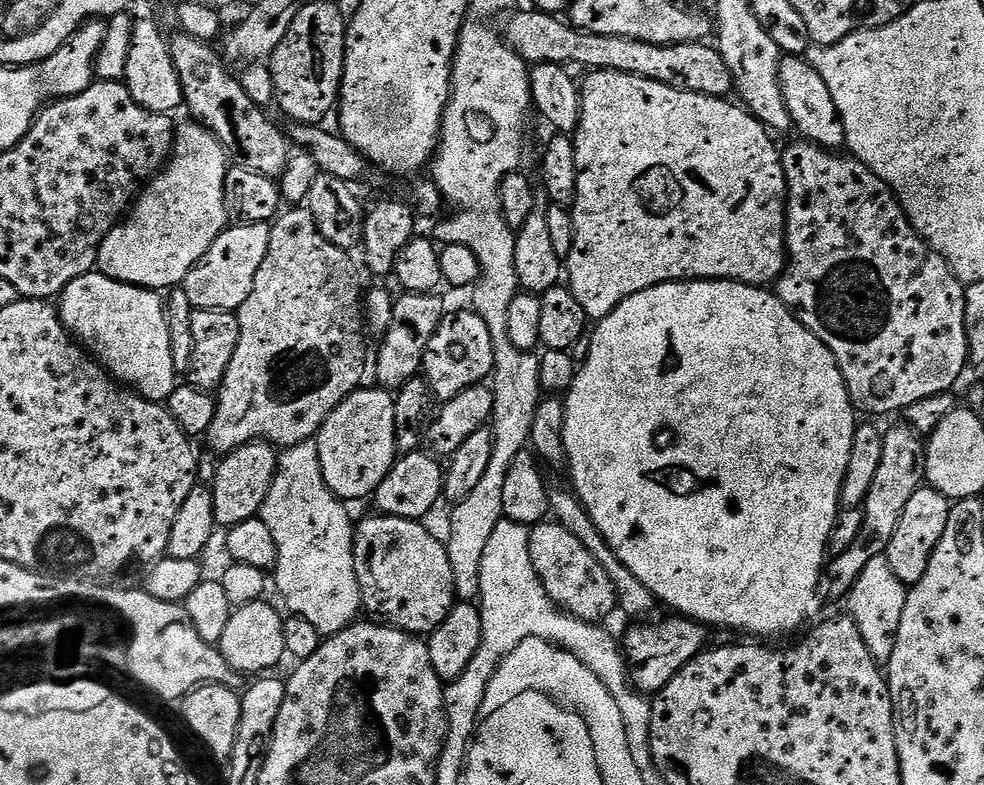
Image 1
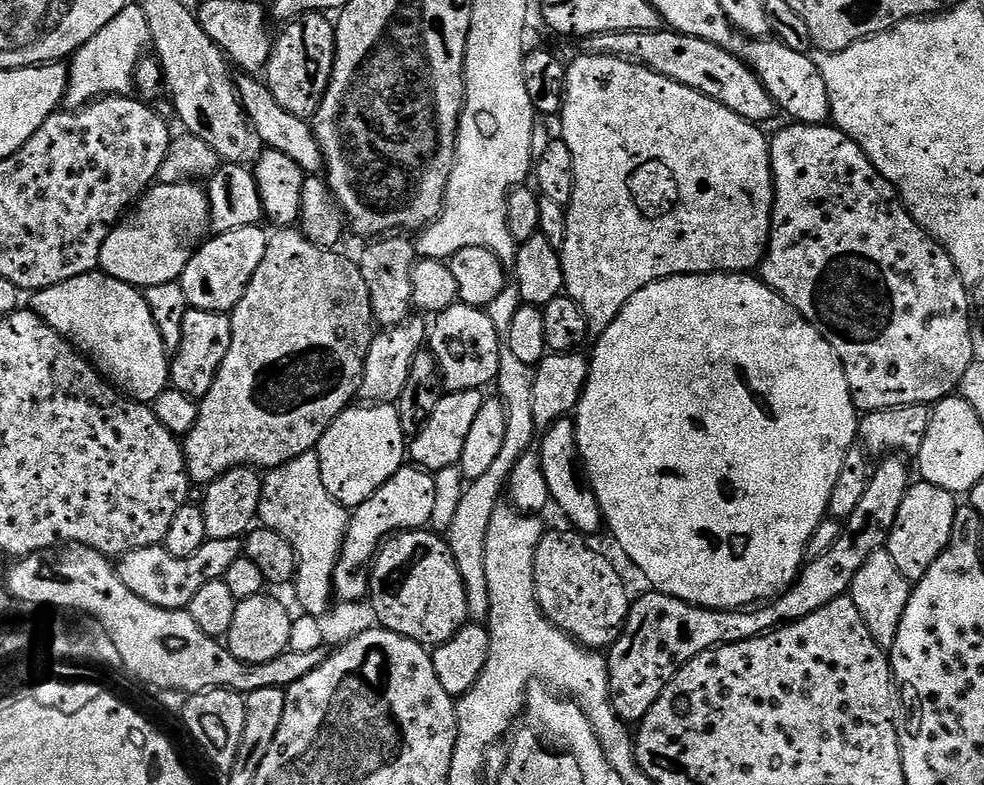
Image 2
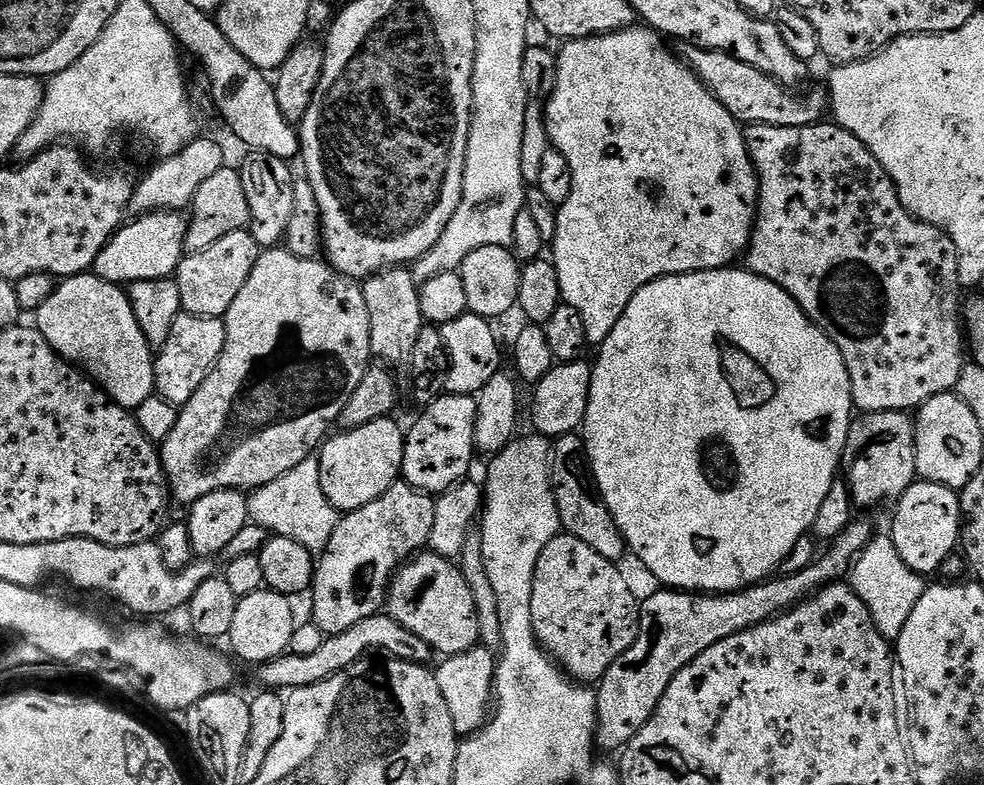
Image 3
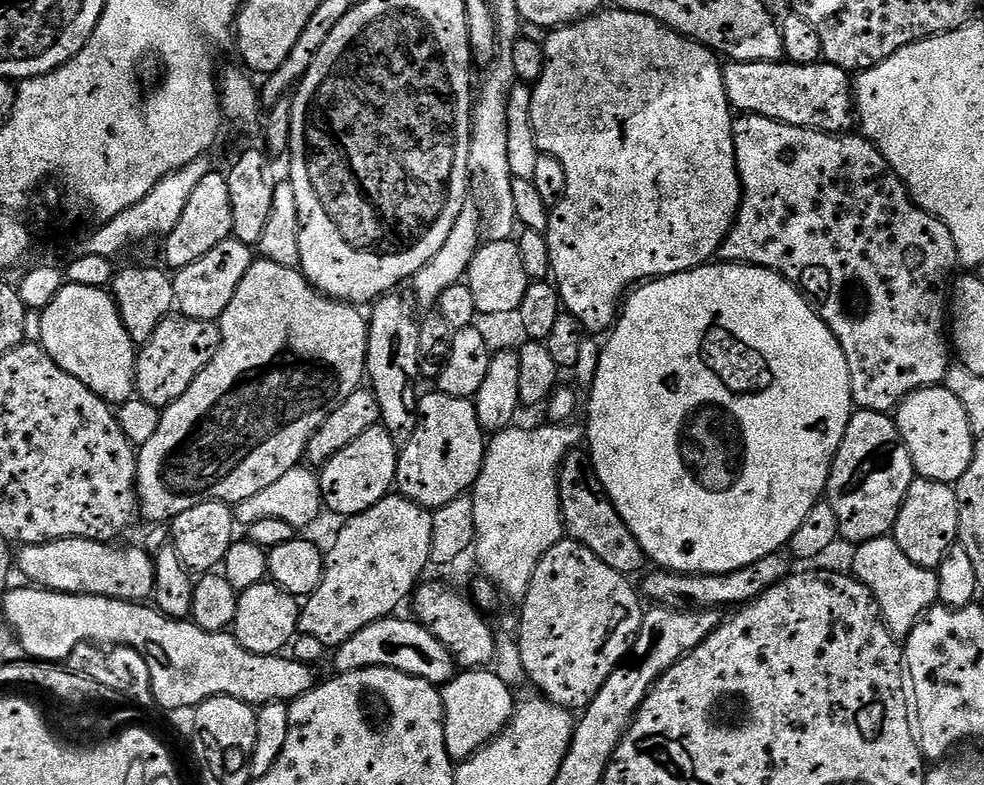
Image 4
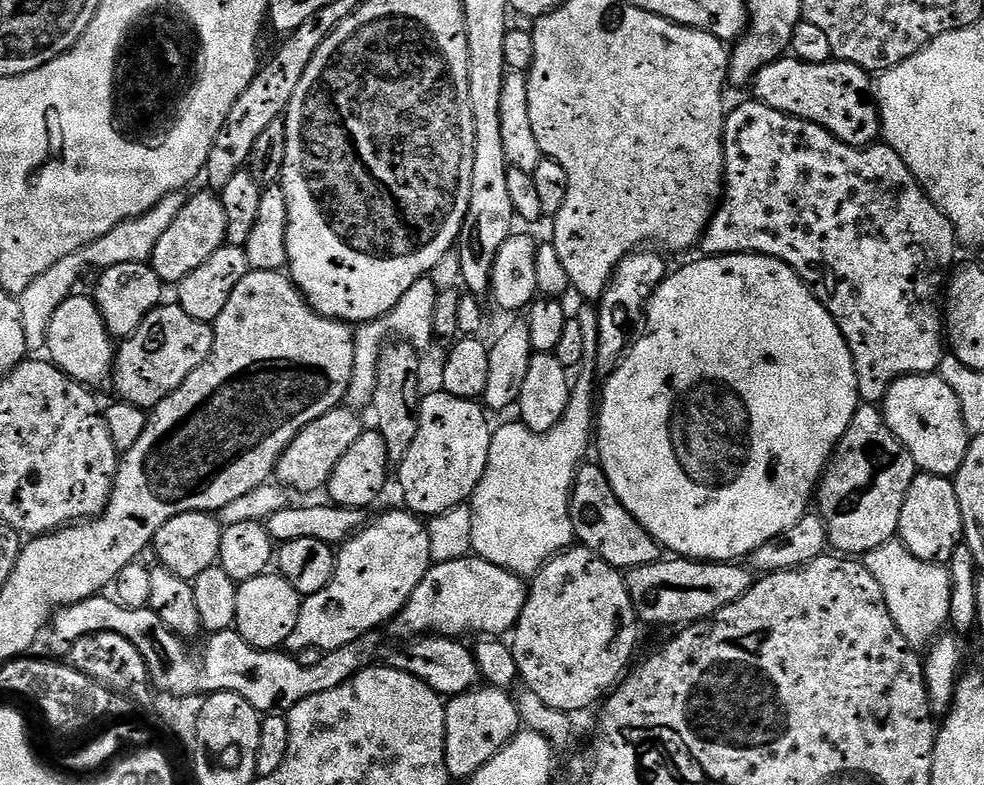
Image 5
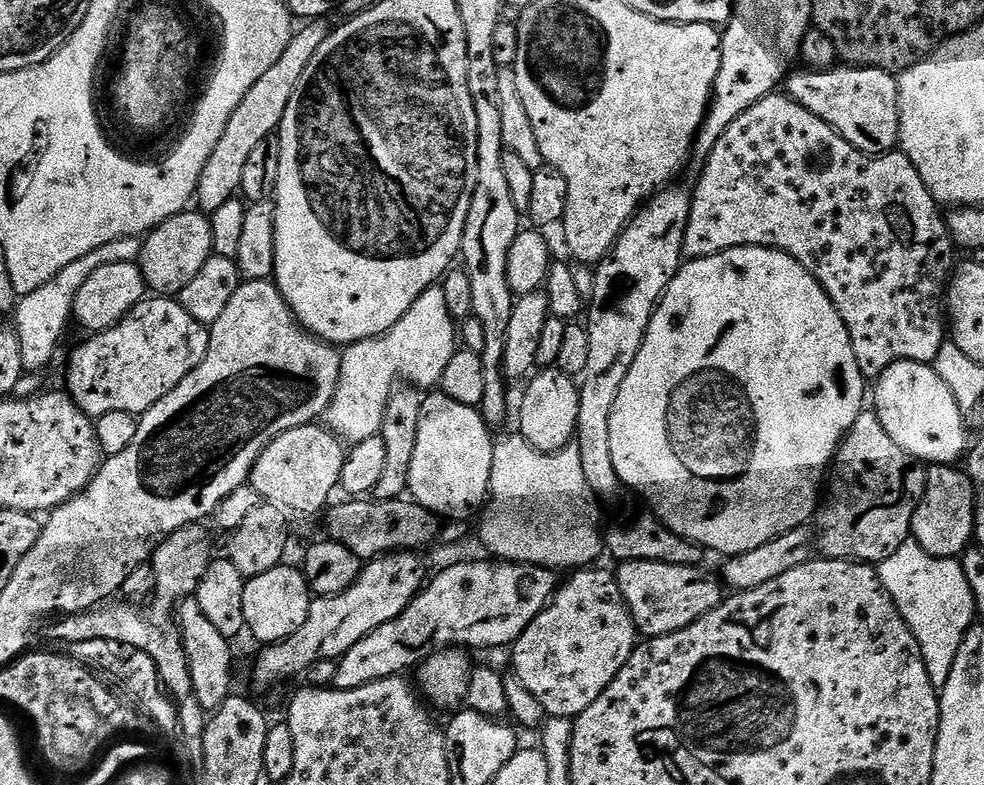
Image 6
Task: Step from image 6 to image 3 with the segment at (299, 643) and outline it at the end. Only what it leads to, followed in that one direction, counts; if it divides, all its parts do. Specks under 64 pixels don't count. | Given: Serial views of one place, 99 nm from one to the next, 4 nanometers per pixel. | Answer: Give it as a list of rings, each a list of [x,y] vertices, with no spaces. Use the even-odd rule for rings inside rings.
[[[398,482],[382,494],[382,498],[374,498],[366,506],[353,512],[341,515],[336,523],[330,542],[319,553],[316,576],[312,580],[310,597],[312,596],[311,623],[324,632],[325,637],[342,634],[342,630],[350,630],[362,618],[377,615],[385,607],[388,585],[396,575],[401,564],[428,548],[430,530],[433,529],[436,501],[429,493],[411,488],[409,484]]]

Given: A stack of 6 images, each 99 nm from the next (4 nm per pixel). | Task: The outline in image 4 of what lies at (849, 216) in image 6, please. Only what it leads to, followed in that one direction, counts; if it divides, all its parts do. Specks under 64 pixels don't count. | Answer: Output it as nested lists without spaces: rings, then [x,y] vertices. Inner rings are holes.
[[[751,114],[737,115],[732,121],[732,133],[742,195],[736,221],[732,223],[730,234],[720,248],[719,259],[724,262],[754,264],[758,268],[768,268],[771,272],[786,277],[808,297],[820,313],[820,317],[830,326],[834,338],[838,338],[838,342],[844,347],[846,362],[852,375],[852,402],[857,409],[891,413],[899,408],[907,396],[917,392],[919,388],[943,385],[950,367],[950,340],[946,335],[946,317],[950,312],[950,281],[953,279],[952,271],[958,268],[951,230],[938,217],[932,216],[913,202],[902,178],[863,135],[819,132],[813,128],[790,126],[765,116]]]

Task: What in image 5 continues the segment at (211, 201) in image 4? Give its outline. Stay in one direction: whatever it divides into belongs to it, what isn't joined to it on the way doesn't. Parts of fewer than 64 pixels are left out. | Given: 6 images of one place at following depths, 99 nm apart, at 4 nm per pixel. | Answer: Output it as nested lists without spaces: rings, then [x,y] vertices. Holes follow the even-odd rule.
[[[203,191],[185,199],[178,218],[174,218],[174,223],[168,227],[166,234],[162,234],[158,246],[154,246],[150,263],[154,274],[158,274],[165,285],[179,284],[182,278],[186,278],[186,274],[191,274],[196,267],[202,266],[202,262],[206,262],[206,258],[210,258],[210,254],[214,254],[214,250],[226,242],[226,210],[217,193]]]

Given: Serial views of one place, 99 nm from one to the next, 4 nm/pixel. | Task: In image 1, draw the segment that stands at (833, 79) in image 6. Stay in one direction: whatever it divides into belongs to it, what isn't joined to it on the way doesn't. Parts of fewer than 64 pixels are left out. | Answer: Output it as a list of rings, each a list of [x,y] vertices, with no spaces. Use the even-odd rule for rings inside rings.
[[[513,11],[507,17],[508,25],[502,28],[502,35],[506,43],[529,65],[573,66],[572,64],[577,64],[578,67],[584,68],[583,70],[621,72],[703,96],[724,98],[729,95],[727,92],[733,91],[734,85],[730,70],[722,58],[719,47],[711,43],[651,44],[650,42],[638,42],[634,38],[590,34],[573,28],[571,23],[565,22],[559,15],[551,12],[520,11]]]

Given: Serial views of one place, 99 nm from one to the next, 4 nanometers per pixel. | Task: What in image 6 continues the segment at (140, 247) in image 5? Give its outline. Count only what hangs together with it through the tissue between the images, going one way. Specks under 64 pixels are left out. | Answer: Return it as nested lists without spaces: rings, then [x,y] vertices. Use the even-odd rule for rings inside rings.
[[[127,236],[118,238],[114,242],[106,242],[106,246],[102,246],[98,250],[90,250],[90,254],[70,262],[70,266],[62,266],[62,270],[58,270],[58,274],[54,274],[54,278],[50,278],[50,282],[46,282],[46,286],[38,286],[38,290],[33,290],[30,294],[19,297],[15,301],[16,325],[14,325],[14,331],[25,369],[44,368],[47,366],[48,360],[55,358],[56,347],[59,346],[60,339],[64,336],[64,330],[72,320],[72,307],[76,291],[78,286],[82,286],[86,277],[94,274],[94,270],[98,270],[98,266],[103,264],[137,263],[140,258],[141,243],[142,240],[139,236]]]

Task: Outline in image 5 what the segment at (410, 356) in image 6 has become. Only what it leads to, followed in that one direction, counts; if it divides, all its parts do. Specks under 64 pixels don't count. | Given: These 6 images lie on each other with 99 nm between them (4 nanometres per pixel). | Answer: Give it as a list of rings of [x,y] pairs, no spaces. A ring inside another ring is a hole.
[[[431,278],[414,282],[414,286],[410,286],[410,290],[406,290],[406,294],[402,294],[402,298],[398,302],[398,306],[394,306],[394,310],[390,310],[378,320],[370,320],[355,329],[354,374],[348,387],[347,407],[353,410],[364,410],[371,405],[374,398],[374,386],[378,382],[380,350],[389,338],[399,338],[401,341],[412,344],[417,350],[424,350],[428,343],[433,343],[434,302],[437,291]]]

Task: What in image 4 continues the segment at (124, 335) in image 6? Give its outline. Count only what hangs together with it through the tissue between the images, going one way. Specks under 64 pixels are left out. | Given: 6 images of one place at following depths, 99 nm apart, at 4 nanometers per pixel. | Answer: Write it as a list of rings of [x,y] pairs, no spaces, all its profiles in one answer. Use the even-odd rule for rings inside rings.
[[[170,314],[160,323],[158,330],[150,334],[150,342],[139,349],[136,358],[136,391],[139,399],[161,410],[173,404],[186,390],[190,382],[202,374],[202,370],[214,358],[220,345],[220,326],[214,320],[191,320],[179,314]]]

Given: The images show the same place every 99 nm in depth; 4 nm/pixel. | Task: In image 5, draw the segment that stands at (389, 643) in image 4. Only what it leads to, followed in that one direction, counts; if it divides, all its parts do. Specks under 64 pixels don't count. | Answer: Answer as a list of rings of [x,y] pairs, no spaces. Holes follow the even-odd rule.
[[[429,634],[397,643],[397,648],[392,648],[385,654],[383,663],[389,668],[397,668],[414,678],[426,681],[441,698],[461,696],[463,692],[471,692],[482,680],[475,654],[464,643],[460,638]]]

